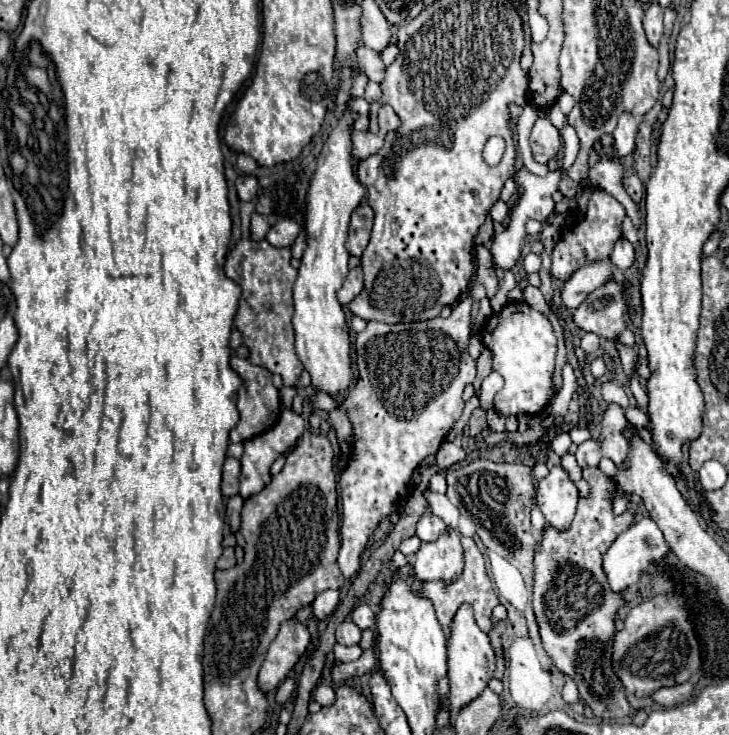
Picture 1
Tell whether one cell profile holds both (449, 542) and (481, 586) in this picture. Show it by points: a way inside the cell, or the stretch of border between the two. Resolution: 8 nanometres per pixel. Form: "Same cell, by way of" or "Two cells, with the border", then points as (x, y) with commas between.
Two cells, with the border (420, 583), (443, 581), (443, 584), (448, 586), (462, 576), (465, 559), (461, 535)

